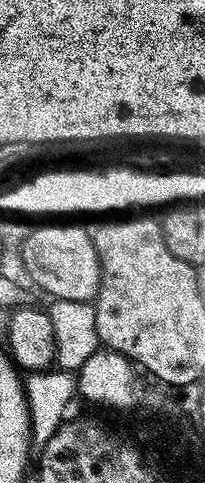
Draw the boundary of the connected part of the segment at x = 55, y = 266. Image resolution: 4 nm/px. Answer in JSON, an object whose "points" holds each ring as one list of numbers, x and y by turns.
{"points":[[52,224,49,228,36,228,22,240,22,258,26,270,34,278,43,292,57,300,86,300,91,301,100,288,100,263,94,250,91,231,86,227,79,228,76,224]]}

